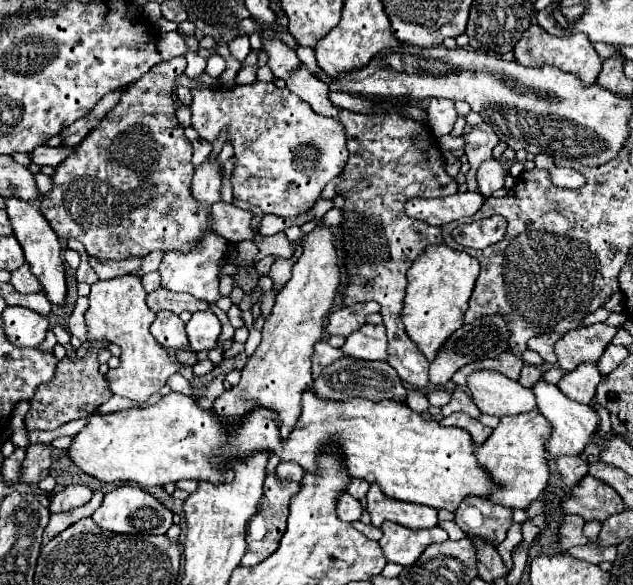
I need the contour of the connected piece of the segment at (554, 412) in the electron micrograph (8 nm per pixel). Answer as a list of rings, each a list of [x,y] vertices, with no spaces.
[[[539,379],[531,391],[537,397],[537,407],[541,411],[541,415],[551,423],[551,435],[545,441],[545,449],[553,455],[577,455],[583,453],[583,449],[587,447],[587,443],[591,441],[597,425],[599,425],[599,415],[595,409],[591,409],[589,405],[577,403],[575,399],[565,397],[565,393],[561,389],[557,389],[557,385],[547,383],[545,379]]]

